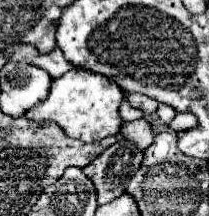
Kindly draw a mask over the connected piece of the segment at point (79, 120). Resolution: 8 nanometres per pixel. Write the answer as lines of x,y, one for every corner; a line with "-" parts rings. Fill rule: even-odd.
72,69
52,81
46,101
30,109
26,117
38,123
54,121
66,131
66,135
76,137
84,143
94,143
94,141
102,141
104,137
112,137
120,133
120,125
124,123
118,115
122,99
124,99
122,89
114,81
108,81
108,77
84,69

